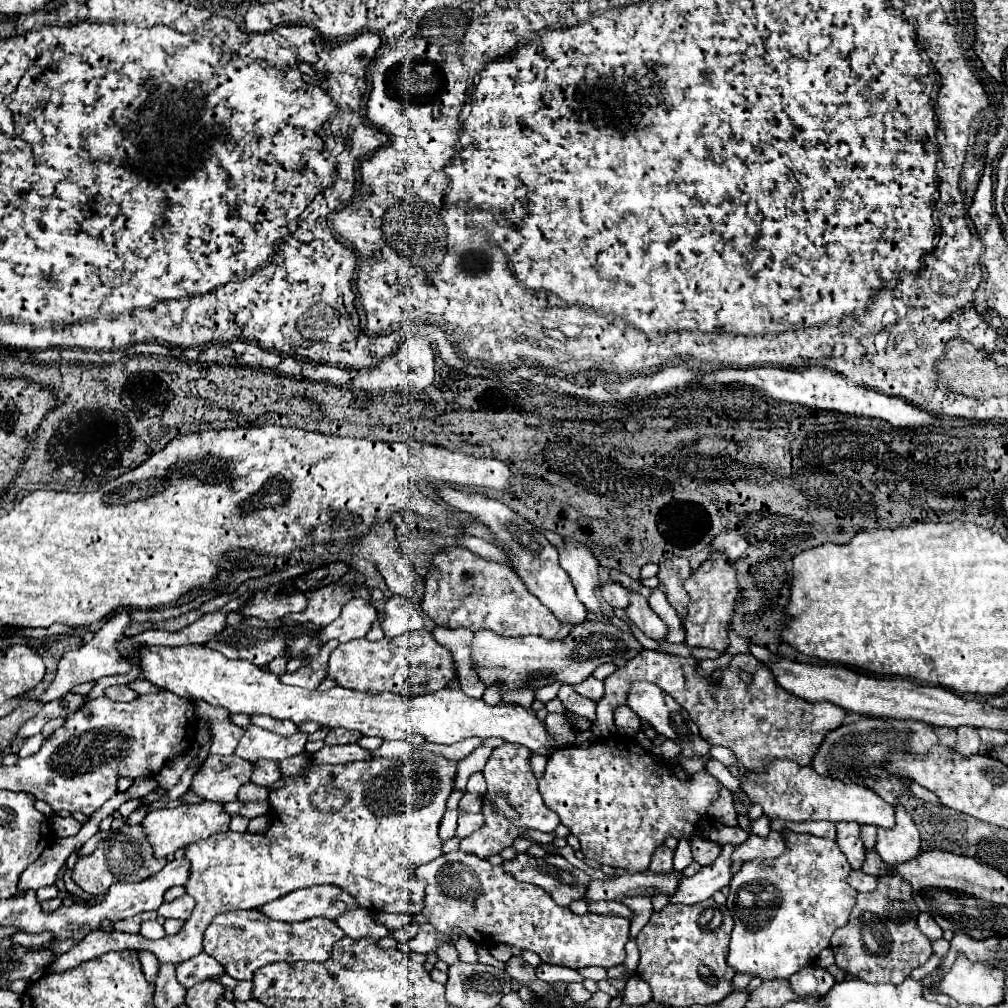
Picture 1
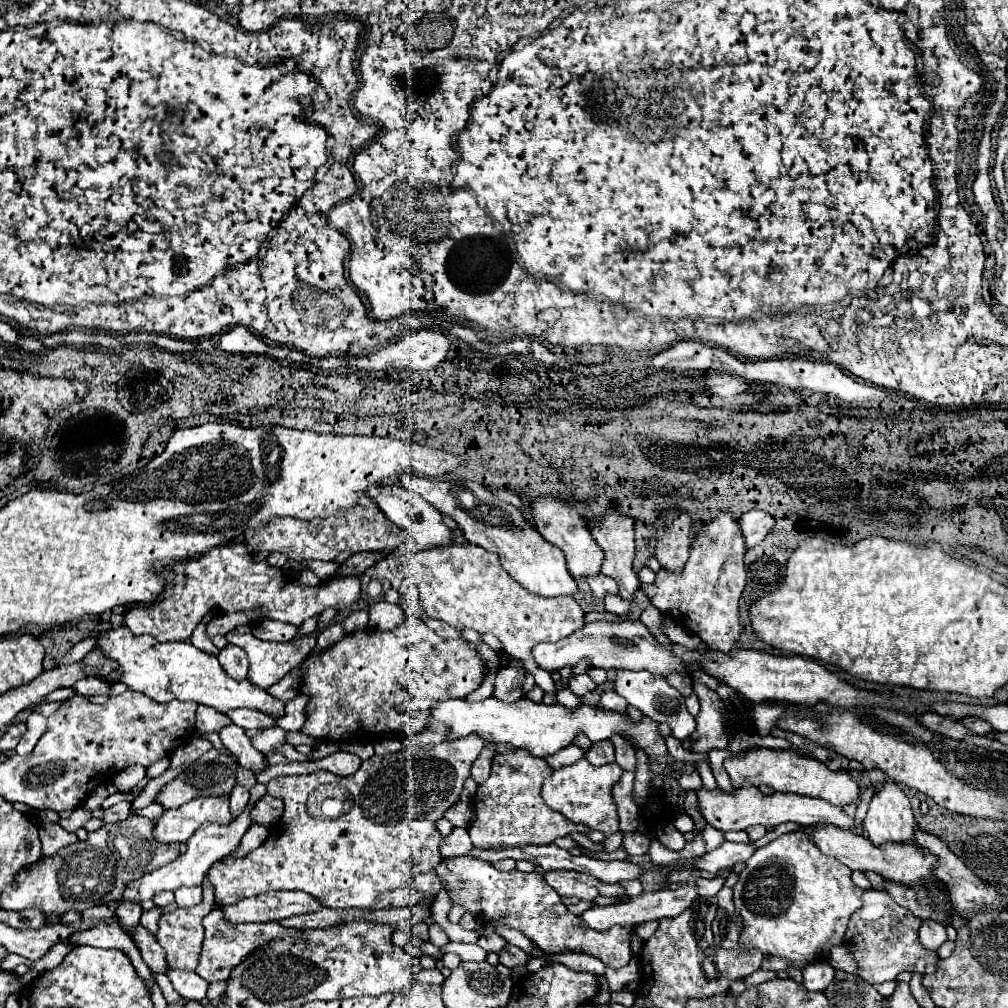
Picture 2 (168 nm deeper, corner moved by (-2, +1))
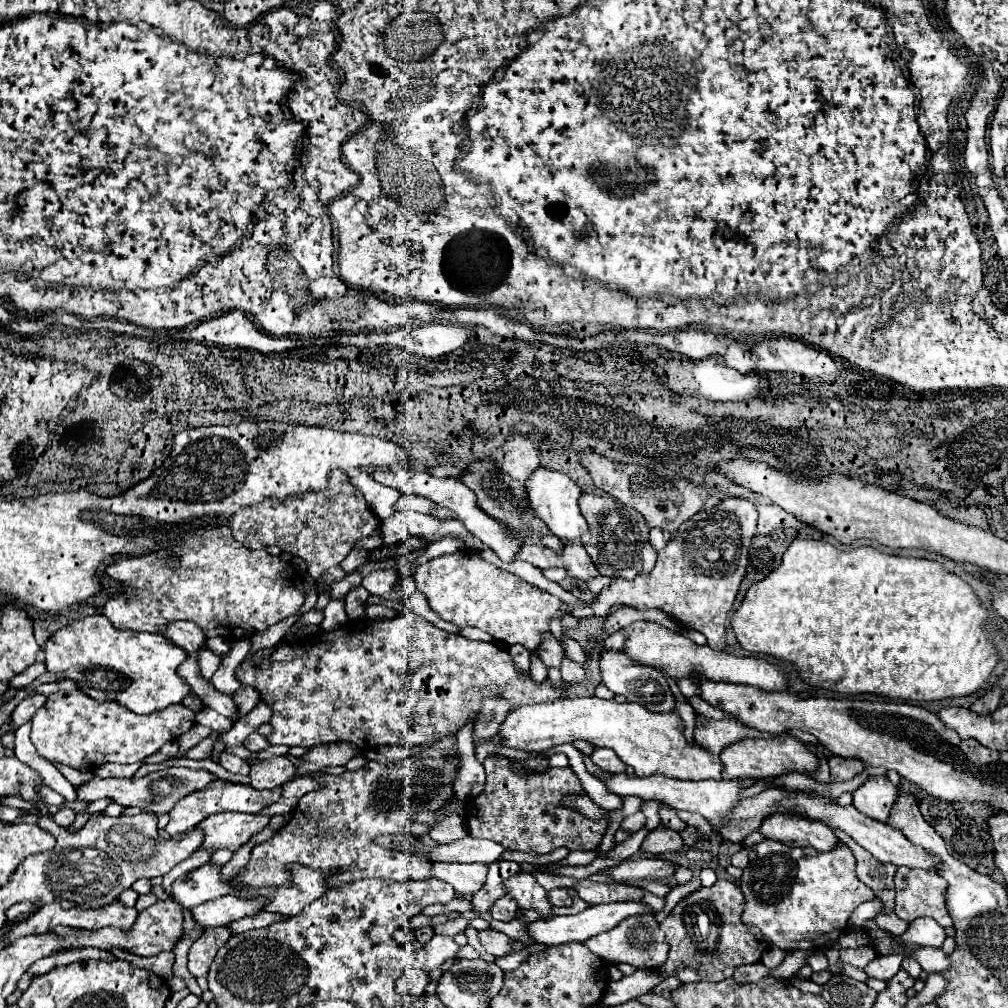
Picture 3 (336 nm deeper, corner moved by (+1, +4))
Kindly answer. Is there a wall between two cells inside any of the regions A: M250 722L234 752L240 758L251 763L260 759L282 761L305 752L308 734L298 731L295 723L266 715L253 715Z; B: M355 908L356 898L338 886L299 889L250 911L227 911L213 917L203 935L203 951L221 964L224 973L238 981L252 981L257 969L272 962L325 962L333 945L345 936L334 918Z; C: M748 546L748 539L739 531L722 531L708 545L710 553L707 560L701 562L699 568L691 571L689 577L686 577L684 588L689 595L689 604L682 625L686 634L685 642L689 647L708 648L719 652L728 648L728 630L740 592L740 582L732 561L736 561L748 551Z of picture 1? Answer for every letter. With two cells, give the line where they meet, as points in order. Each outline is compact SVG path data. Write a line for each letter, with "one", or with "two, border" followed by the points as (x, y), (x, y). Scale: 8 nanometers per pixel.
A: two, border (252, 725), (257, 725), (285, 736), (294, 734), (297, 730)
B: two, border (253, 909), (273, 919), (290, 922), (313, 917), (326, 917), (333, 920)
C: two, border (710, 551), (722, 550), (731, 561)

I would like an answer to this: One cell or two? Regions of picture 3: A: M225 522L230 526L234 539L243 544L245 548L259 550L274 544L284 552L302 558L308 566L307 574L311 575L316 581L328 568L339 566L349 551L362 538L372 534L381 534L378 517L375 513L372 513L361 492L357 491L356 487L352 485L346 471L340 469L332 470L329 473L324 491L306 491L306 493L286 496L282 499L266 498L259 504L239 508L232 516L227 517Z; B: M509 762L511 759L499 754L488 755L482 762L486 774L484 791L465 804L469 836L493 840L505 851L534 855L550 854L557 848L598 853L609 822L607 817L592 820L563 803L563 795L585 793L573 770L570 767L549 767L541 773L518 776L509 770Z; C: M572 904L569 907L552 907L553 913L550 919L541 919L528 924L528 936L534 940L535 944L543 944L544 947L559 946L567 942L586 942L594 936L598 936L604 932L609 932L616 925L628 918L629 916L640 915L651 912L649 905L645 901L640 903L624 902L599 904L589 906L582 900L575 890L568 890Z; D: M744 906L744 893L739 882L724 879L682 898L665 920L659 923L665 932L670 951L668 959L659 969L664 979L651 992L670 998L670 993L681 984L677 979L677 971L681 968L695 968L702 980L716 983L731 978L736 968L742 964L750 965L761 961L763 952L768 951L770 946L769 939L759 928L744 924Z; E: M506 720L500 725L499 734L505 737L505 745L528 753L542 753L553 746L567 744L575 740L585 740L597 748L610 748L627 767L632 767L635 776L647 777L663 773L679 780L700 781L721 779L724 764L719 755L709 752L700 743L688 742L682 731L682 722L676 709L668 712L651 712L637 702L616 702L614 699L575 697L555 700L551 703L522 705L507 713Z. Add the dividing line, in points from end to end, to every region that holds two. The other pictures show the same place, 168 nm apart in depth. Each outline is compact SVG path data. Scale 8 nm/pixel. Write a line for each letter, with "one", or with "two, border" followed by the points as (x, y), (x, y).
A: one
B: one
C: two, border (588, 906), (570, 915), (552, 915)
D: one
E: one

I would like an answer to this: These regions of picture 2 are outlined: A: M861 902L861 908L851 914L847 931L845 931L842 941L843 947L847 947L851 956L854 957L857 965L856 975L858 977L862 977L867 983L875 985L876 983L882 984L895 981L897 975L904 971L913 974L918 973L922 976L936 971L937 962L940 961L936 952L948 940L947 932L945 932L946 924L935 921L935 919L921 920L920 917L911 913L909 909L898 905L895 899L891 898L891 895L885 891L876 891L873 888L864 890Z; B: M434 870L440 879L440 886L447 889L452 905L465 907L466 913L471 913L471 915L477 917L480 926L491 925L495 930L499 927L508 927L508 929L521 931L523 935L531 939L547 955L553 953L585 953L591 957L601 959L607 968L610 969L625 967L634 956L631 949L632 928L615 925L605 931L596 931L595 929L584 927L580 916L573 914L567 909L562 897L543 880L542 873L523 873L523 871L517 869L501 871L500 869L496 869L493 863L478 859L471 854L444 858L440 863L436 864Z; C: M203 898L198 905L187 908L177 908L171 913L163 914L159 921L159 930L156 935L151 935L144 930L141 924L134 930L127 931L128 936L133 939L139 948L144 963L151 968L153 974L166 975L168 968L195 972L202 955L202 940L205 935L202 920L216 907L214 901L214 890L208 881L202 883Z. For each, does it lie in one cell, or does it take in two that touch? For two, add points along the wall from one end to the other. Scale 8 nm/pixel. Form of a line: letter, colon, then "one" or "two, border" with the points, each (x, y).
A: two, border (922, 920), (918, 929), (918, 938), (924, 946), (935, 952)
B: one
C: two, border (154, 935), (158, 944), (164, 950), (168, 967)

